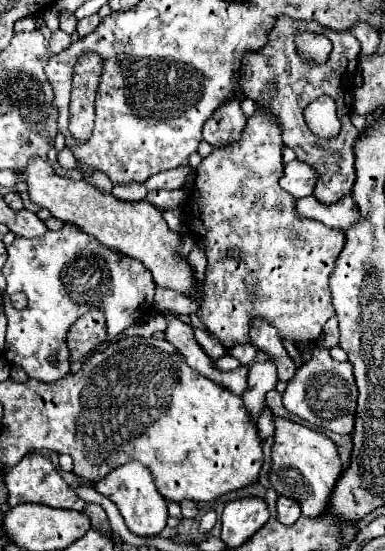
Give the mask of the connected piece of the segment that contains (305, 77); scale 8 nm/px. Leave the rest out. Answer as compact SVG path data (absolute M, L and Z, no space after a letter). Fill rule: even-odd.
M278 16L274 28L270 30L266 46L262 46L256 52L248 52L240 66L242 94L254 100L258 108L264 110L268 116L276 118L282 130L284 146L292 148L300 162L306 162L308 166L316 170L318 182L314 188L314 196L324 204L338 202L340 196L352 190L356 180L354 144L360 138L360 132L352 126L350 112L352 112L352 90L354 90L354 72L358 68L358 58L360 58L360 42L356 40L352 32L330 32L328 28L322 28L322 26L290 26L290 18ZM298 32L316 32L316 34L328 36L332 40L332 52L328 60L322 64L316 64L316 62L308 62L300 58L296 42L294 42ZM322 94L334 98L338 118L342 122L342 130L334 138L316 136L308 128L302 116L304 108ZM336 154L340 154L342 160L336 160L334 158Z

